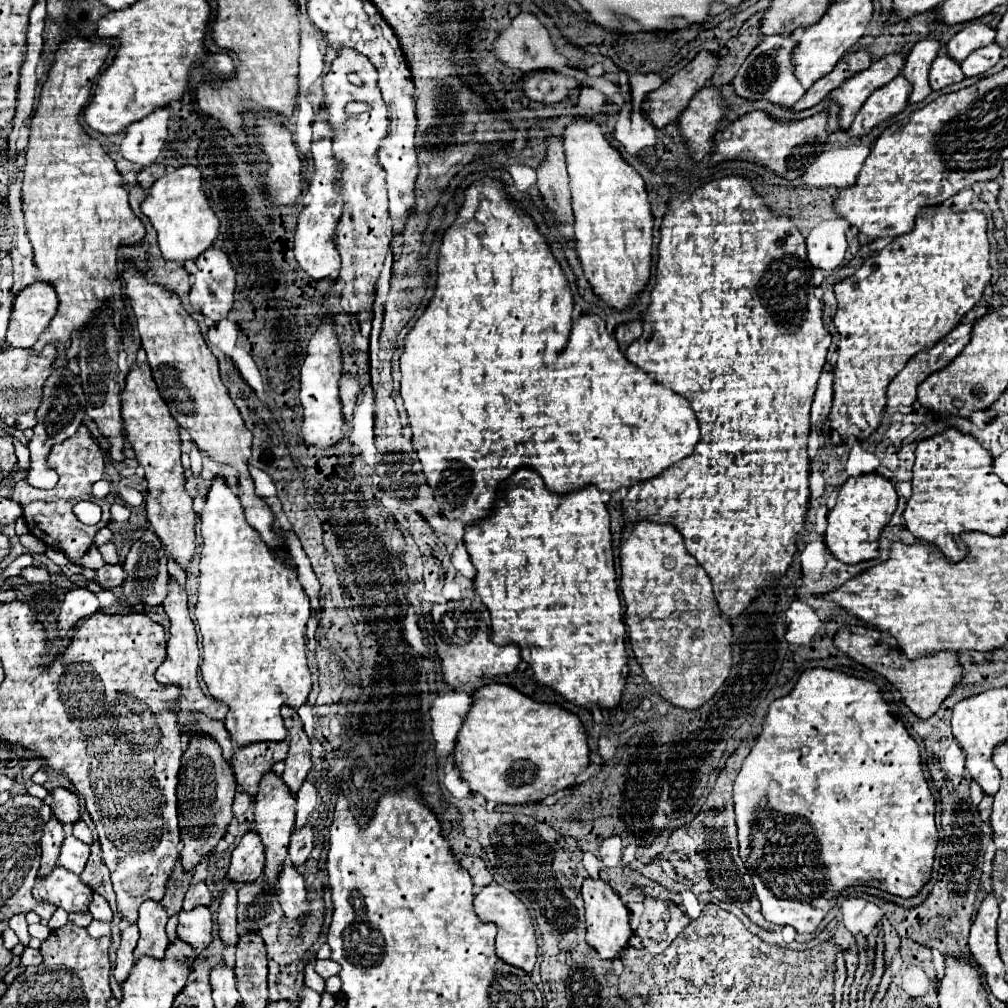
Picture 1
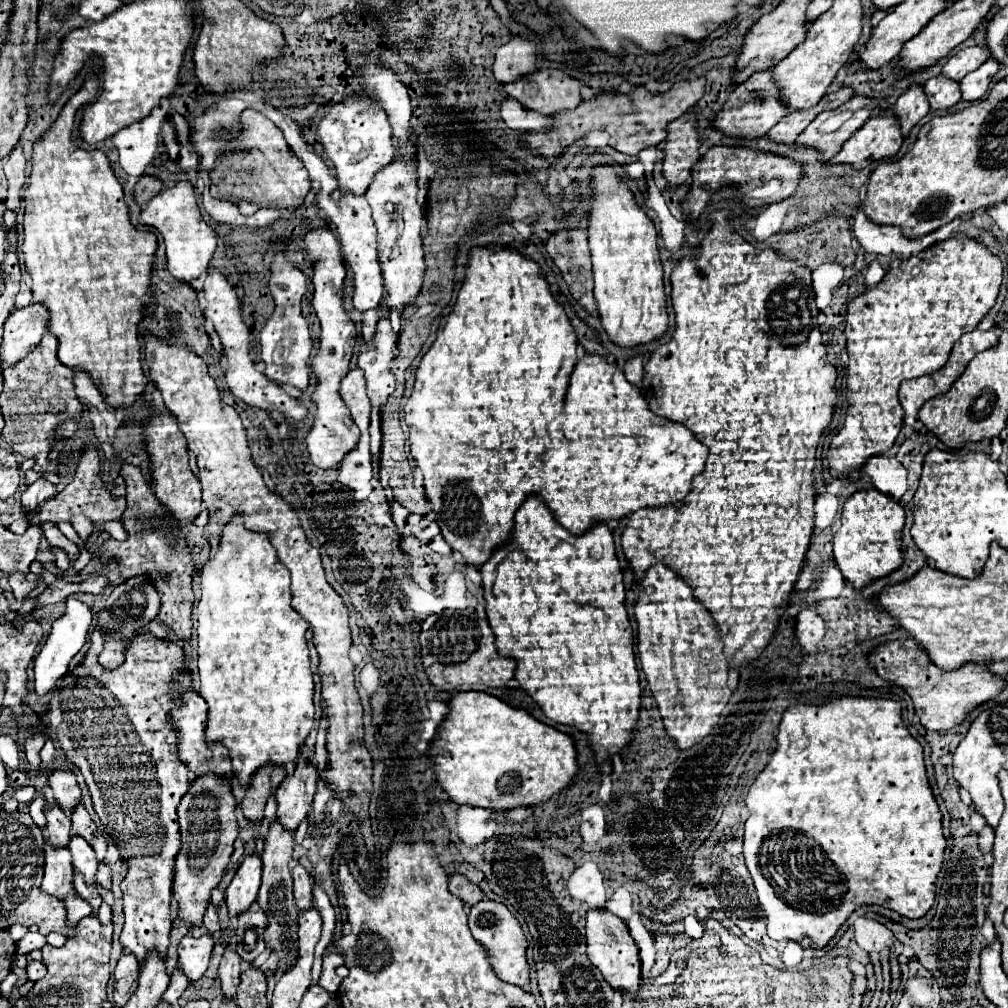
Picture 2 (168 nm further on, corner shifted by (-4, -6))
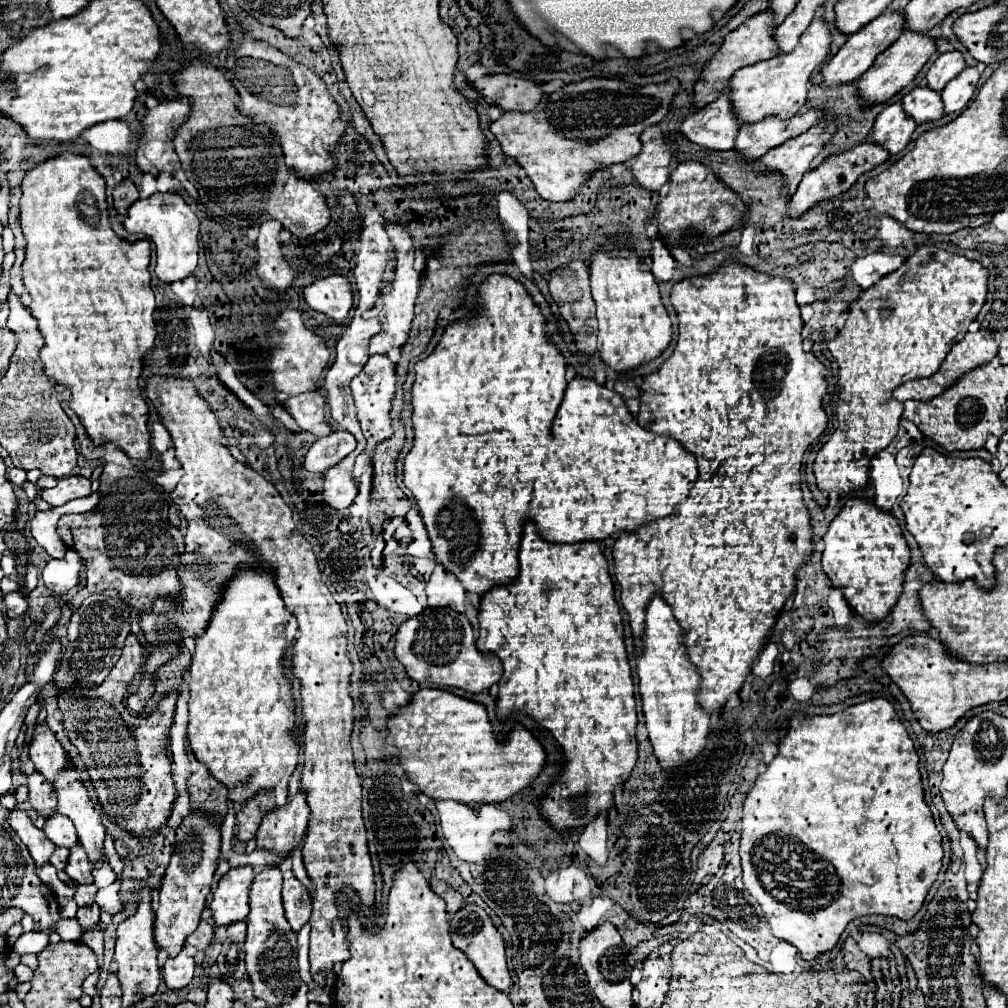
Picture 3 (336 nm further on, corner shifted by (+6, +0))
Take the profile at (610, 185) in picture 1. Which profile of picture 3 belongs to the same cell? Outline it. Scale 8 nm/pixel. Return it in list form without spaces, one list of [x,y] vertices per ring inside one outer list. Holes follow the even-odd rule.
[[[630,249],[628,259],[610,257],[608,251],[594,251],[590,263],[592,297],[598,307],[598,353],[616,373],[638,369],[642,363],[662,355],[672,341],[672,321],[660,301],[658,283],[652,273],[640,269],[640,259]]]

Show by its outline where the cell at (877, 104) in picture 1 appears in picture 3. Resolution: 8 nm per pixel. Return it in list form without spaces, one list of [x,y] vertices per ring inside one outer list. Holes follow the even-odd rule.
[[[862,141],[860,145],[856,145],[854,149],[842,153],[842,155],[836,155],[836,157],[830,157],[826,159],[822,165],[818,165],[814,171],[806,173],[804,179],[800,181],[794,197],[790,199],[788,203],[788,217],[802,217],[802,213],[810,211],[814,205],[822,203],[822,201],[828,201],[828,199],[834,199],[838,197],[840,193],[846,193],[856,181],[860,175],[864,175],[866,171],[872,171],[874,167],[882,165],[884,161],[888,159],[888,153],[884,147],[872,143],[872,141]]]

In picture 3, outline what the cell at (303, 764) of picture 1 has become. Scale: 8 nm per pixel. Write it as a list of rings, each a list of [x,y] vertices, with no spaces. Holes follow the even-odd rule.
[[[300,791],[298,795],[292,797],[290,803],[286,803],[280,809],[274,809],[272,813],[268,813],[256,833],[256,847],[258,849],[266,849],[272,853],[278,853],[280,857],[290,857],[292,849],[300,845],[306,829],[308,829],[308,819],[310,819],[310,809],[306,805],[306,797],[304,791]]]

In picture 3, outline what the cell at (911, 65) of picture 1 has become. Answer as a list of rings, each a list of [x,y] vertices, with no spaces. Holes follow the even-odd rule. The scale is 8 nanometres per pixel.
[[[894,103],[894,105],[888,105],[876,117],[870,139],[878,145],[884,145],[884,149],[890,155],[896,155],[904,151],[906,145],[912,141],[914,129],[916,129],[916,123],[904,113],[900,103]]]

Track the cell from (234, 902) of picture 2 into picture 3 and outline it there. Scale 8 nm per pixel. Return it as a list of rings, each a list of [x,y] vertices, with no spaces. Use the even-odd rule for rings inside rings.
[[[252,867],[230,869],[218,883],[218,889],[208,905],[214,925],[232,925],[244,921],[248,913],[248,891],[254,881]]]

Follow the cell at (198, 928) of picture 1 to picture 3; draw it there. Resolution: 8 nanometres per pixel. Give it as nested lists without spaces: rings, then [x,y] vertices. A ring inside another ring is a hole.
[[[186,947],[182,949],[182,953],[174,959],[166,959],[164,969],[162,969],[162,977],[164,983],[170,991],[176,989],[184,989],[192,977],[194,977],[194,959],[186,953]]]

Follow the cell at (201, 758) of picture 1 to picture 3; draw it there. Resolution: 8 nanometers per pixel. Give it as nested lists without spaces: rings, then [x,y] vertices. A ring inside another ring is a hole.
[[[192,811],[188,817],[182,819],[182,825],[176,831],[176,849],[162,879],[160,907],[154,921],[154,941],[162,951],[168,953],[168,957],[176,957],[182,951],[188,935],[196,931],[200,923],[200,913],[206,907],[206,897],[210,893],[214,871],[218,867],[218,857],[220,827],[210,821],[208,815]]]

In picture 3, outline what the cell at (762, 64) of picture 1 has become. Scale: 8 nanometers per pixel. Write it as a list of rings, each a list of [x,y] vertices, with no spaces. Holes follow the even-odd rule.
[[[724,91],[720,99],[706,105],[692,117],[686,117],[678,129],[678,133],[684,135],[688,141],[712,151],[732,149],[738,131],[740,123],[730,105],[728,91]]]

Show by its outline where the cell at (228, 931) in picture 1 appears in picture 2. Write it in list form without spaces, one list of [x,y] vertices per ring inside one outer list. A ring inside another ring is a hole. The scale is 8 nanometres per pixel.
[[[228,945],[224,955],[222,955],[220,969],[218,969],[218,977],[222,981],[224,997],[234,997],[236,995],[236,989],[238,989],[238,983],[240,983],[240,973],[242,973],[242,959],[234,951],[234,947]]]

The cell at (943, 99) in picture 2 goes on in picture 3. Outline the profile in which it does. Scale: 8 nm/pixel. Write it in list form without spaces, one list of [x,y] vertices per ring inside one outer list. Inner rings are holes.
[[[914,87],[908,95],[904,95],[902,107],[904,107],[906,115],[916,121],[916,125],[922,125],[928,121],[938,121],[944,113],[940,93],[928,89],[928,87]]]

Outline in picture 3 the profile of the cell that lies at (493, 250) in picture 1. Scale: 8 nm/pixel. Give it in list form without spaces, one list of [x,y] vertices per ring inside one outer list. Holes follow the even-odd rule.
[[[492,275],[486,283],[482,283],[478,299],[482,303],[482,313],[470,315],[466,321],[452,323],[444,331],[434,353],[416,363],[416,381],[412,387],[414,445],[412,445],[412,451],[404,459],[404,485],[412,491],[416,503],[418,503],[420,517],[422,517],[422,523],[432,541],[436,561],[462,583],[466,593],[476,593],[482,597],[492,587],[510,585],[518,577],[518,573],[520,573],[518,543],[520,543],[522,529],[528,521],[532,521],[536,525],[540,537],[544,537],[550,543],[580,543],[580,541],[602,541],[606,537],[618,537],[622,531],[636,531],[638,527],[642,527],[650,521],[668,517],[674,511],[674,507],[680,501],[684,501],[688,497],[690,489],[694,487],[694,481],[698,477],[698,465],[696,465],[696,459],[678,441],[672,441],[670,437],[654,435],[654,433],[642,429],[634,421],[632,413],[624,405],[624,399],[616,391],[610,391],[604,385],[596,385],[592,379],[582,379],[582,377],[576,377],[566,387],[564,357],[546,339],[546,333],[544,333],[546,321],[544,321],[538,305],[532,301],[532,297],[528,295],[528,291],[524,289],[522,283],[510,279],[508,275]],[[564,389],[566,389],[566,395],[564,395]],[[558,407],[560,407],[560,411],[558,411]],[[556,411],[558,411],[558,415],[556,415]],[[550,425],[552,425],[552,429],[550,429]],[[550,433],[552,433],[552,437],[550,437]],[[526,439],[530,439],[530,441],[526,441]],[[472,513],[474,513],[474,545],[472,545]],[[488,553],[490,553],[490,561],[486,559]],[[492,553],[494,553],[494,559],[492,559]],[[482,579],[490,579],[490,581],[486,581],[486,585],[482,585],[480,583]]]

